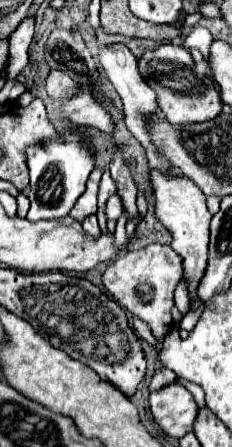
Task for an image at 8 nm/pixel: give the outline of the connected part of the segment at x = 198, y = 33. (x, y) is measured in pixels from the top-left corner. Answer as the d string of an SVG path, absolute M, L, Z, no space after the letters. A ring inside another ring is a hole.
M194 26L194 28L186 34L182 46L184 46L184 48L198 48L198 50L204 54L204 58L210 60L210 44L212 44L212 40L214 40L214 38L212 38L212 34L210 34L206 28Z

